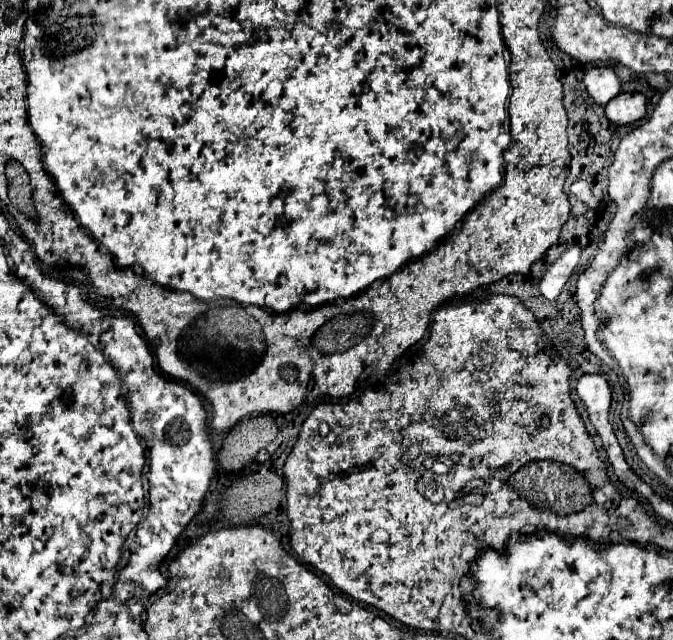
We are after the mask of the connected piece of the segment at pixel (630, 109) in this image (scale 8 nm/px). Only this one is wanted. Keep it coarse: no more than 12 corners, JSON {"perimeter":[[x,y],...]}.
{"perimeter":[[620,92],[604,106],[612,124],[632,124],[646,114],[646,98]]}

